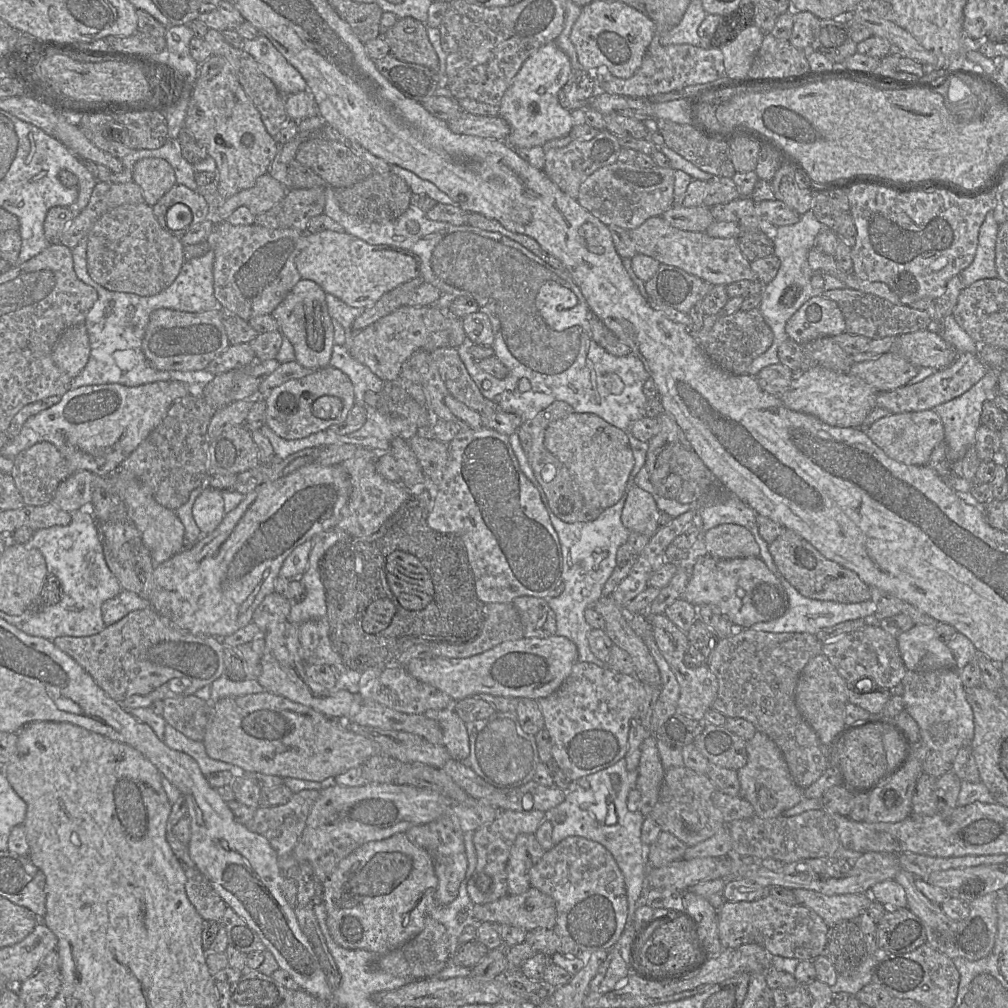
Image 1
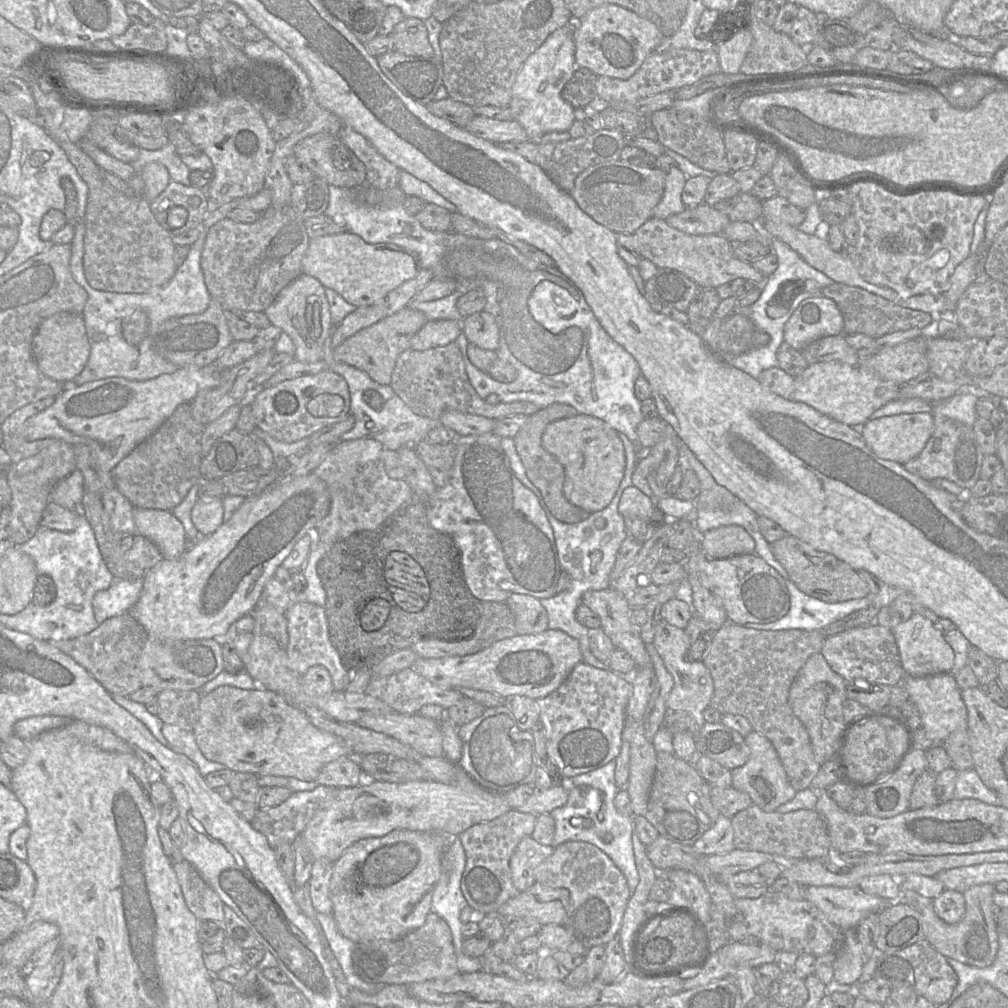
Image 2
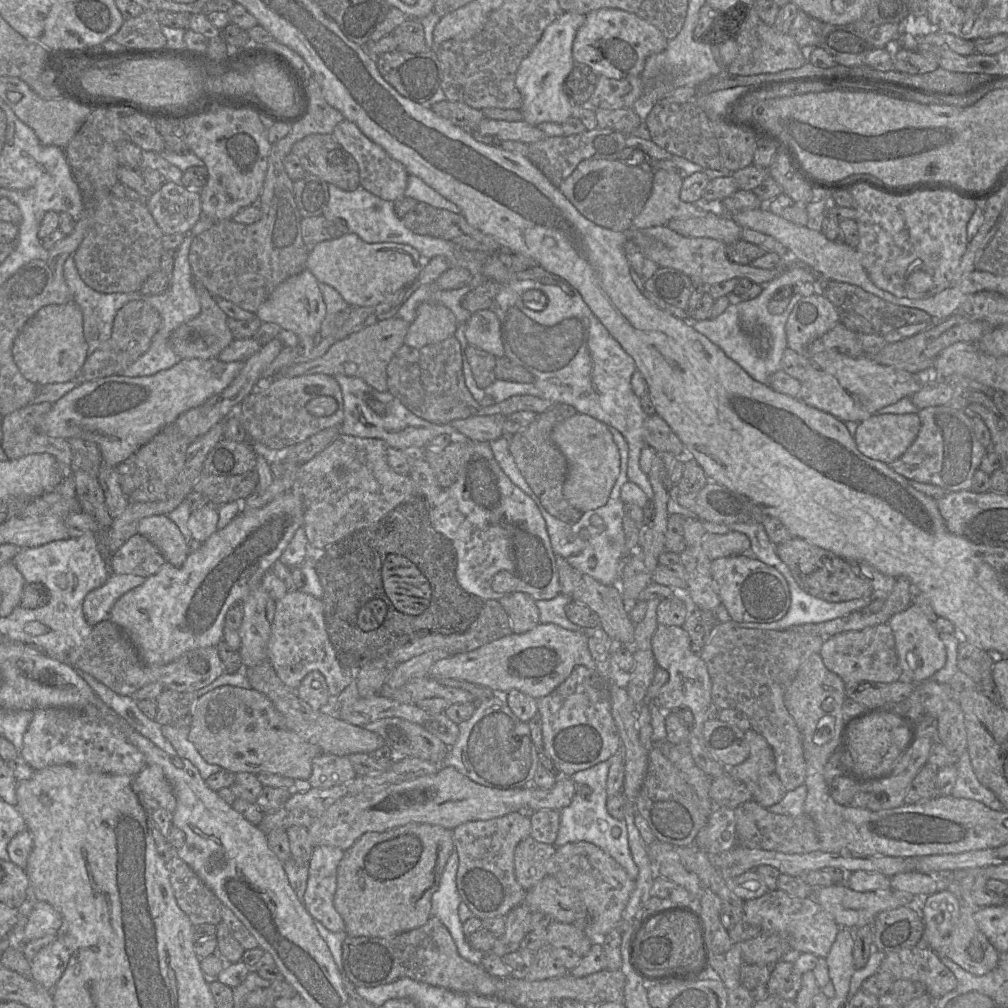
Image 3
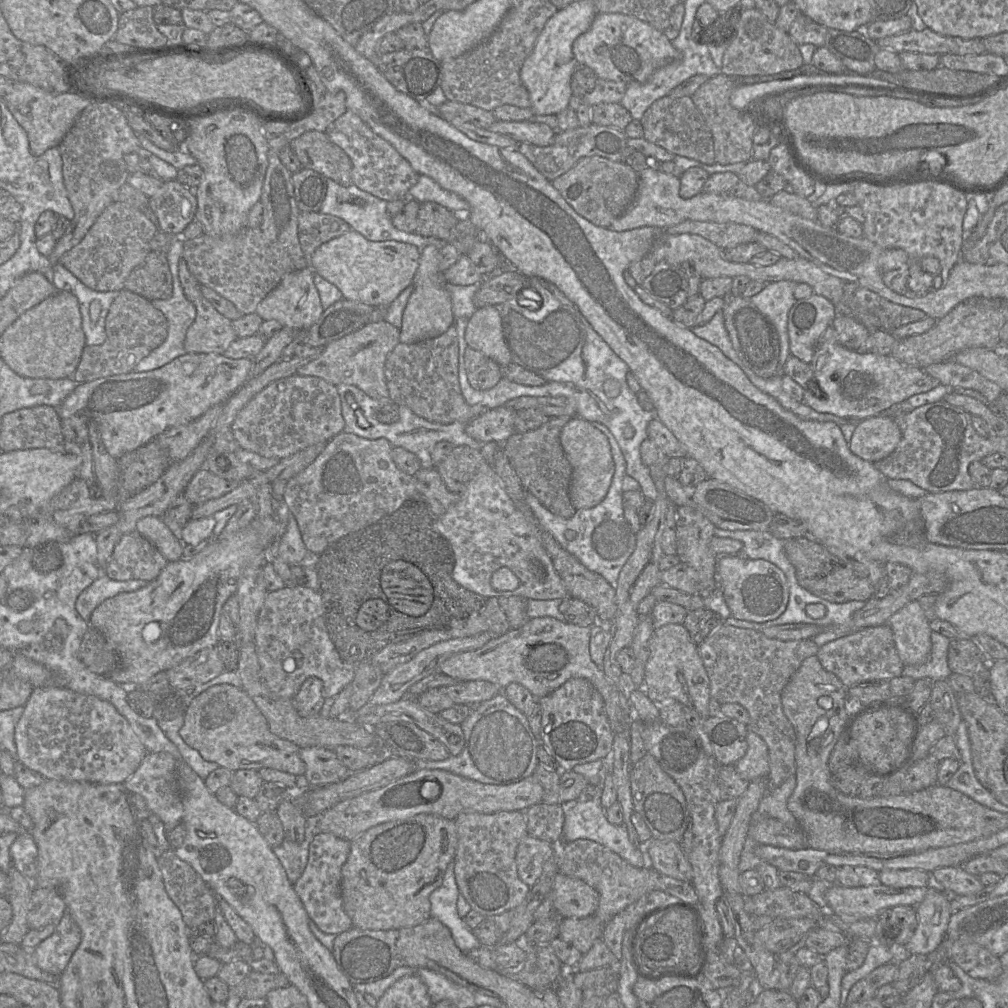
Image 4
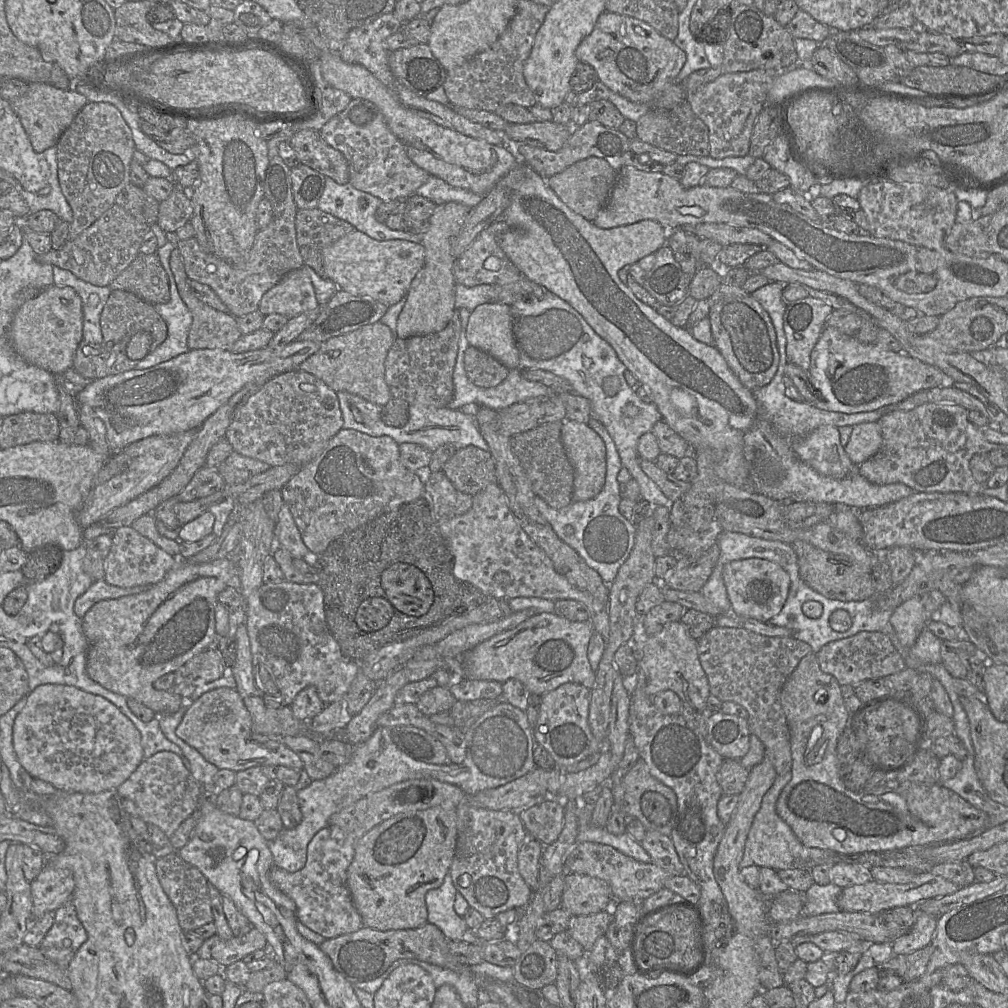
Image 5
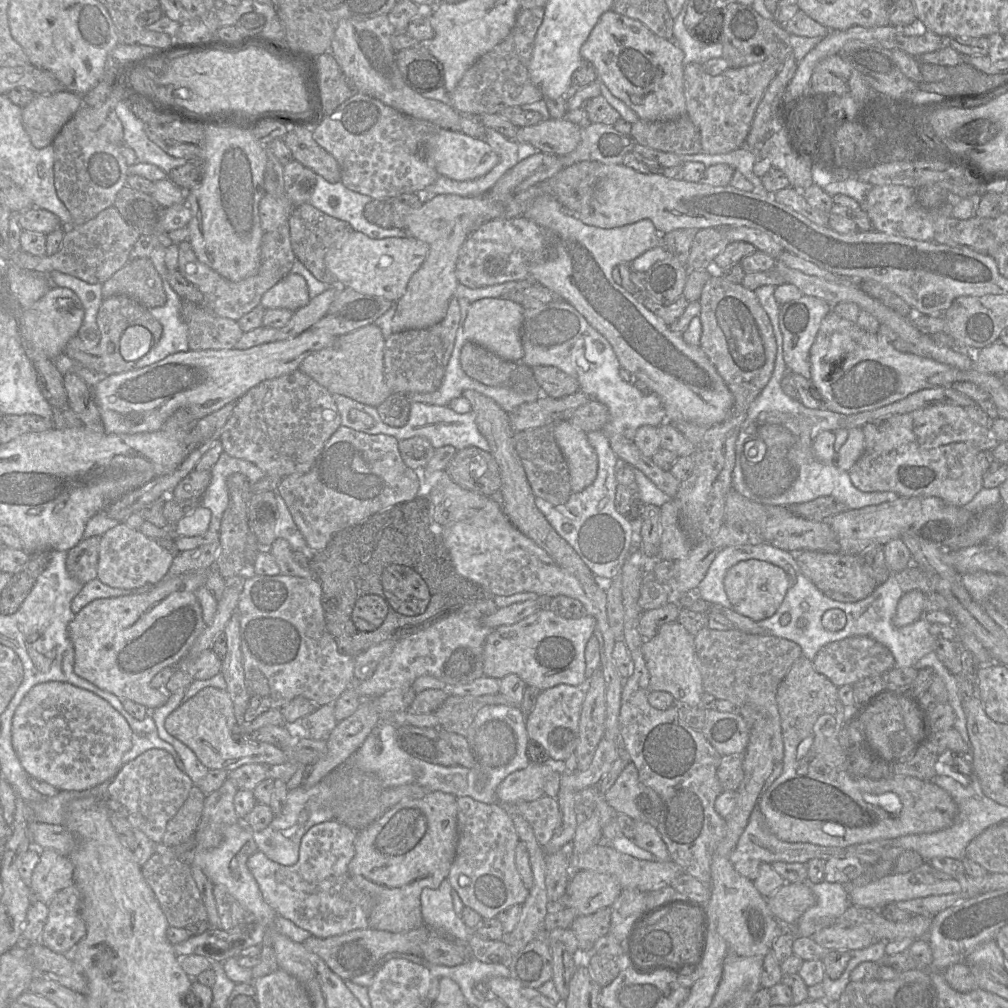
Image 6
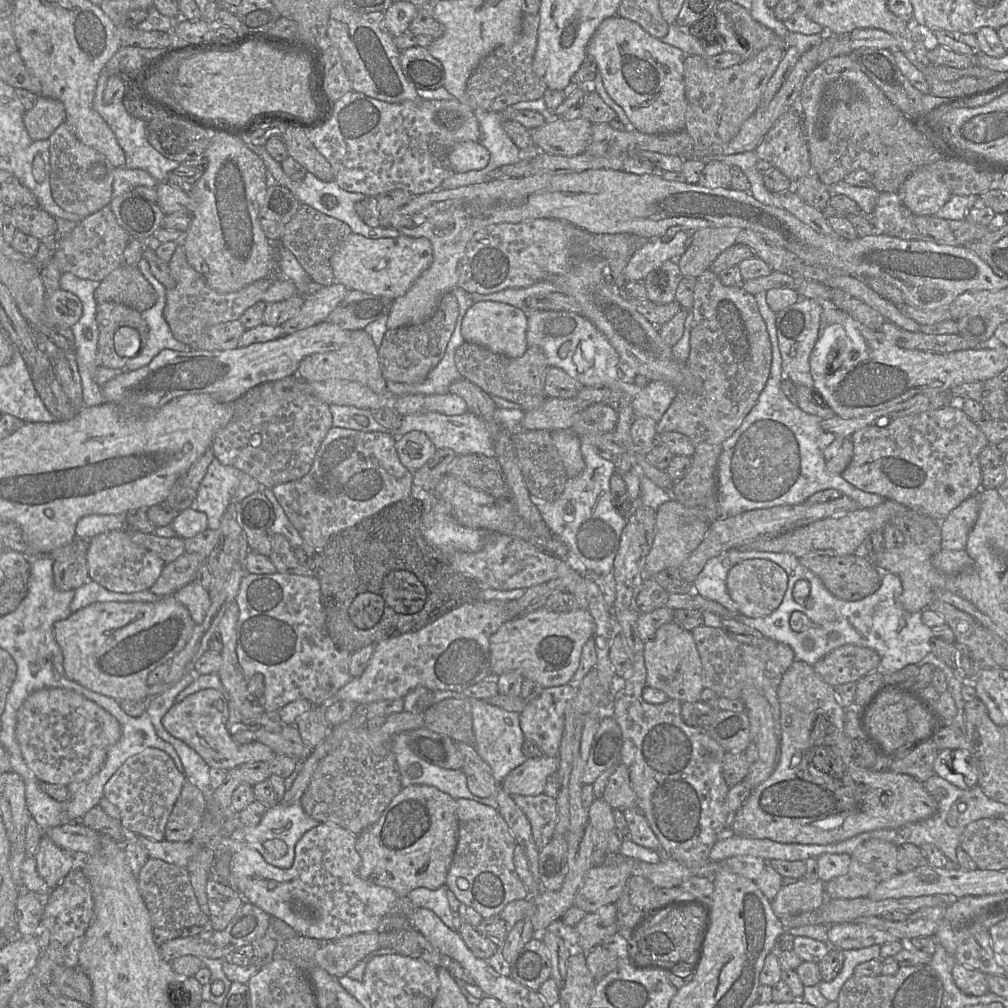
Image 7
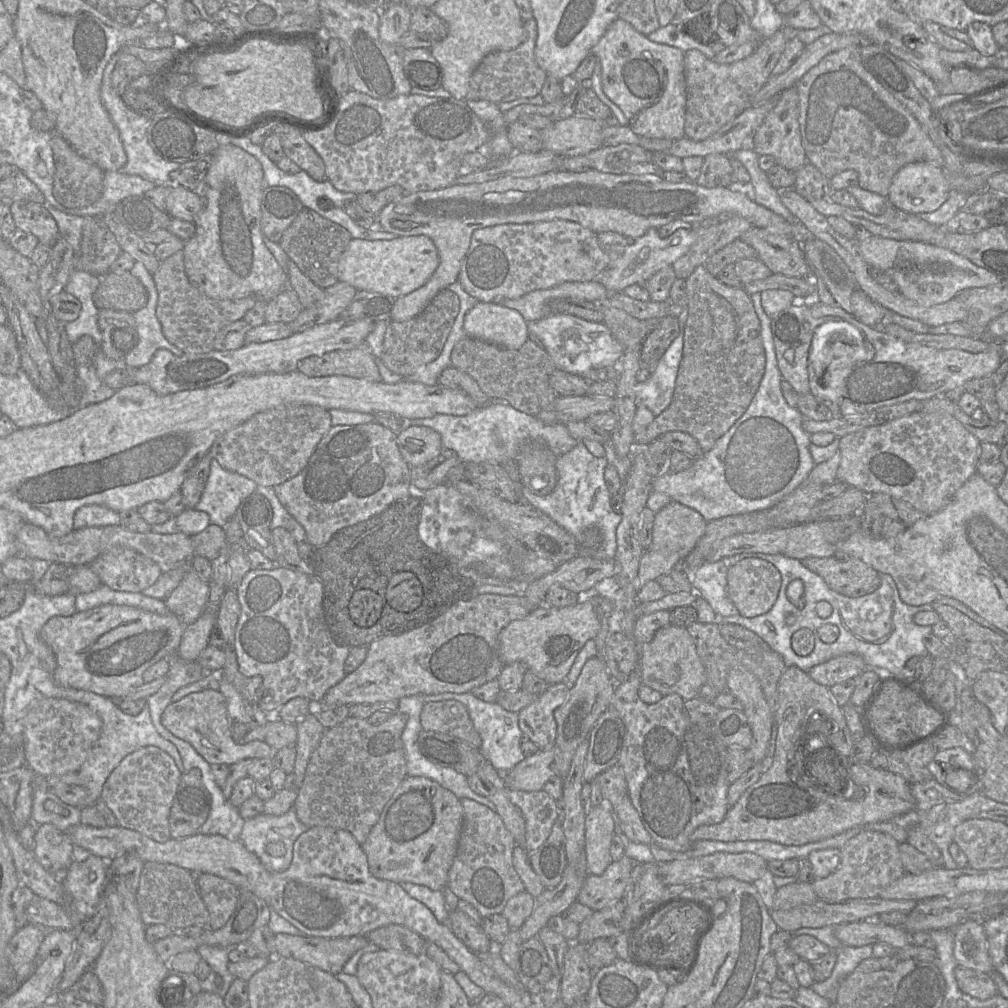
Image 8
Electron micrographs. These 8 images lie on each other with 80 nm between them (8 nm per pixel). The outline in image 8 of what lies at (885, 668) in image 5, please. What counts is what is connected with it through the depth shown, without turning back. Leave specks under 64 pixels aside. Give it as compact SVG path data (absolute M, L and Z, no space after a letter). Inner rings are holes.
M845 654L814 666L808 674L818 684L830 688L848 679L856 679L867 668L861 656Z

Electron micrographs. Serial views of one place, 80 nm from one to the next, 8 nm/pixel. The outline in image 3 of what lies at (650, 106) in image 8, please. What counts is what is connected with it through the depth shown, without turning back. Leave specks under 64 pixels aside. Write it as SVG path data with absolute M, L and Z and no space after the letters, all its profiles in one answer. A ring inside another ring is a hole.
M601 8L586 14L584 24L573 41L572 56L575 63L588 65L597 76L622 80L640 76L647 58L663 52L668 42L658 28L636 14L616 8Z

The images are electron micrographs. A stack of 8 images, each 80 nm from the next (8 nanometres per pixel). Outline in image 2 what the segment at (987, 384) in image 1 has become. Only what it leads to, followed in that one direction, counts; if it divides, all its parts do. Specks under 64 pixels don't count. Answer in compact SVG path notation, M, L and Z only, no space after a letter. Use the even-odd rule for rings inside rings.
M962 390L947 400L933 404L932 414L934 418L950 418L968 428L973 428L978 418L975 411L978 396L979 393L975 390Z

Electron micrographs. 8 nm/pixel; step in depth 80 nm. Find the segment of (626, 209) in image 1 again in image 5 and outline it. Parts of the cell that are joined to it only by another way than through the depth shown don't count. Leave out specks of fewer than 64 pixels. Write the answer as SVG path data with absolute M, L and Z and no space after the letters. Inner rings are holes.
M589 157L546 180L562 202L572 211L593 223L598 212L607 204L617 178L618 170L615 170L605 159Z

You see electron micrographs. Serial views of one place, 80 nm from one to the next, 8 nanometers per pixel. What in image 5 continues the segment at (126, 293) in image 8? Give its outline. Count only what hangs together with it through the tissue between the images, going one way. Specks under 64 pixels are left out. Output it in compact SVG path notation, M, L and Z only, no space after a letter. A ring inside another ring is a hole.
M156 253L139 254L109 287L131 292L152 305L170 300L168 276Z

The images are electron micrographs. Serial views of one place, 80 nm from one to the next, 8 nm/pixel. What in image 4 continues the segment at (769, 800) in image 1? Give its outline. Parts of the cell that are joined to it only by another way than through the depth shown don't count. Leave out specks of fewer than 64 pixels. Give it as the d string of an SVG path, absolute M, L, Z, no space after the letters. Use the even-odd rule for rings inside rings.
M753 731L747 732L748 750L735 768L746 780L767 779L770 773L769 752L765 741Z

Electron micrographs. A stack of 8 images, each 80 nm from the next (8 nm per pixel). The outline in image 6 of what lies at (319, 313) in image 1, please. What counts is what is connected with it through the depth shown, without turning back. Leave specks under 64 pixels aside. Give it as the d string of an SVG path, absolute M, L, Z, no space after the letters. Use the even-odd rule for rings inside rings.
M289 273L263 294L260 304L266 310L285 308L295 312L309 301L306 280L299 274Z

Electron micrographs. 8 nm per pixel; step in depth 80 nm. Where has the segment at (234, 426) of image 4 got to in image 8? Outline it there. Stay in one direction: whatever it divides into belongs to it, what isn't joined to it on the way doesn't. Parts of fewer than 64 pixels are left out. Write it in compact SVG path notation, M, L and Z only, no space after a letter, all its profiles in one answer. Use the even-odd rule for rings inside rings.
M290 405L263 411L221 435L209 453L222 468L273 487L296 476L332 427L329 411L313 405Z

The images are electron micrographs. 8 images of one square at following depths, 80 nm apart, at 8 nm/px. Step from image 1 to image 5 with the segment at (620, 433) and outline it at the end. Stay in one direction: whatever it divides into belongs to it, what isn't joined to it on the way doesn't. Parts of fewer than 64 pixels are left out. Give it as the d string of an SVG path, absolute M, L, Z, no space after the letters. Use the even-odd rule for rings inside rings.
M565 420L561 428L561 440L574 469L573 501L595 498L603 489L607 471L606 448L602 438L588 424Z

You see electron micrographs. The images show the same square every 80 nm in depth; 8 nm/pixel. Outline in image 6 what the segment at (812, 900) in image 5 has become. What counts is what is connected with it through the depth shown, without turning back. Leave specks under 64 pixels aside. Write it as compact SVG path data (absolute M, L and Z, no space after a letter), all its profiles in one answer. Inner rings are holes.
M840 883L810 884L816 903L797 920L797 936L811 937L829 927L851 905L847 889Z

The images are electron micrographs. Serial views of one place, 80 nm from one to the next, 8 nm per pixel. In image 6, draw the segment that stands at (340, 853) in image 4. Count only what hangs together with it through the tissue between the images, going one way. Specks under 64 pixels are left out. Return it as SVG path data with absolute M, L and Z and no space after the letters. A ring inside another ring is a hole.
M336 820L311 827L301 840L299 859L293 866L277 864L260 851L252 854L247 867L265 902L278 916L292 921L317 938L369 928L373 899L354 883L348 870L355 856L356 833Z

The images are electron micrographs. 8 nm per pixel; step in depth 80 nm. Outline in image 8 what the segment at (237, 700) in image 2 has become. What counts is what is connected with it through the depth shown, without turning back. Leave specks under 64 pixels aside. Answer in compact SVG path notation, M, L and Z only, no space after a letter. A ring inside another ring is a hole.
M206 689L186 695L177 702L170 703L161 716L162 725L174 736L193 746L210 765L228 766L244 759L273 757L273 750L263 741L251 741L246 744L236 743L230 732L224 695L219 690Z

